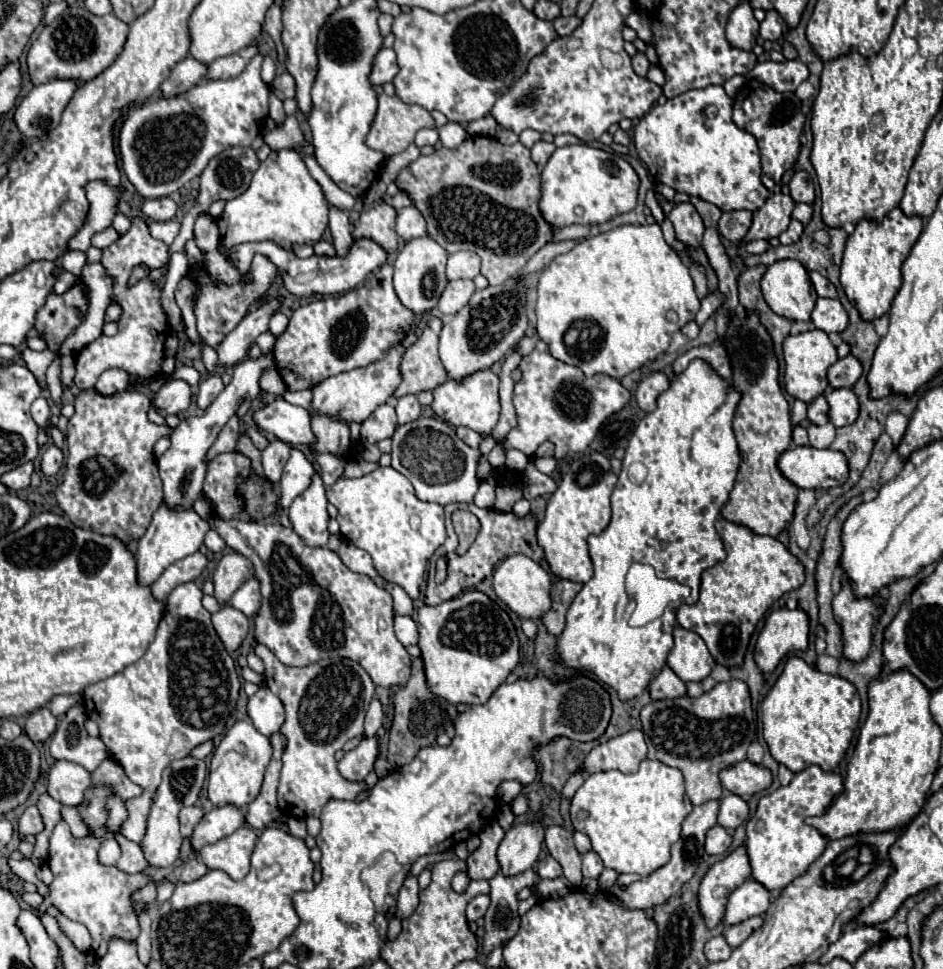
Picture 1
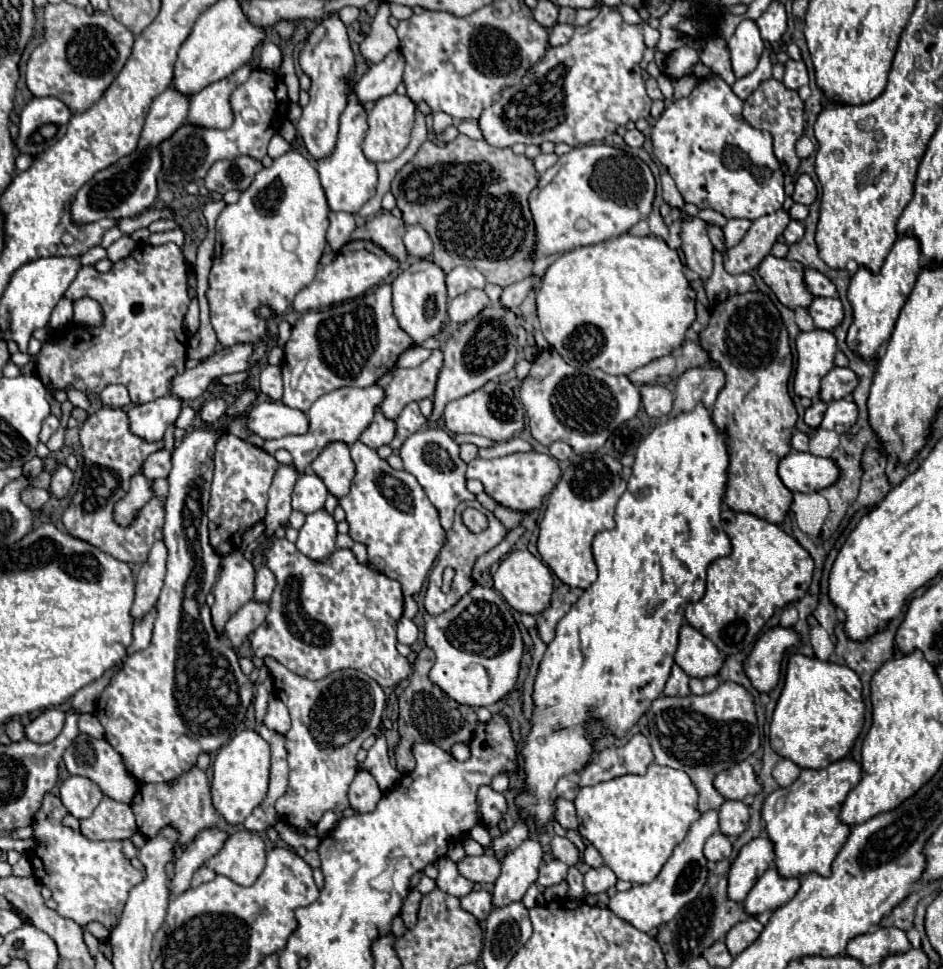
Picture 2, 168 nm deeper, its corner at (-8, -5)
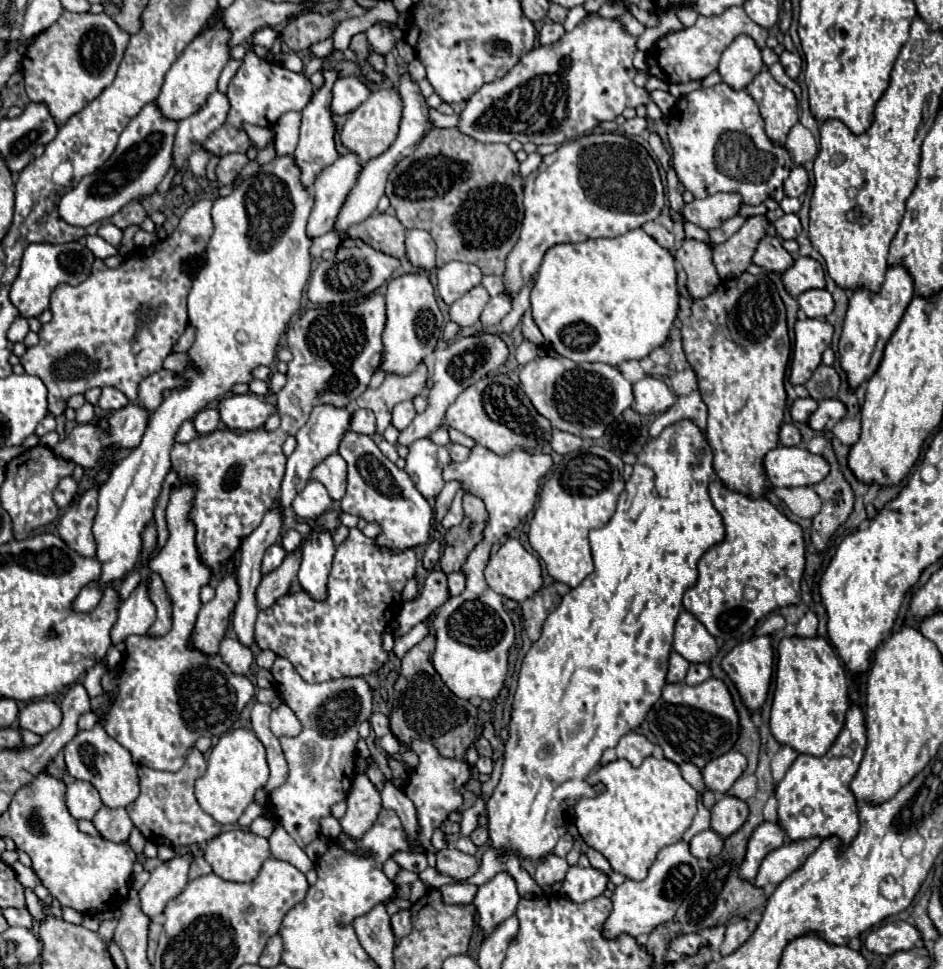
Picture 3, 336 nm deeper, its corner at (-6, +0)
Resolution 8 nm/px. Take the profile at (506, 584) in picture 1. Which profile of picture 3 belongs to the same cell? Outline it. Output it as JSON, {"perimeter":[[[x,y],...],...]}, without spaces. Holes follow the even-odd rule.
{"perimeter":[[[508,540],[488,560],[484,570],[488,586],[516,602],[532,598],[542,588],[542,568],[520,540]]]}

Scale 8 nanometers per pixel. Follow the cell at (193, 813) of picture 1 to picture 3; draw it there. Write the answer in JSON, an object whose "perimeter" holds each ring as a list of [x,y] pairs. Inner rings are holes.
{"perimeter":[[[192,748],[188,754],[186,764],[178,772],[160,772],[146,766],[138,766],[138,778],[140,778],[140,796],[126,808],[134,826],[142,832],[142,836],[154,844],[166,844],[172,848],[182,848],[190,844],[204,844],[216,834],[220,834],[222,824],[216,822],[210,814],[206,814],[196,796],[194,796],[194,782],[202,778],[206,772],[206,760],[204,756]],[[164,786],[166,796],[156,796],[156,788]]]}

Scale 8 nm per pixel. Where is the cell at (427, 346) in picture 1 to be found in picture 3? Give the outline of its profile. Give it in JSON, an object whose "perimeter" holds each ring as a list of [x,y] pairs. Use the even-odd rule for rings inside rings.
{"perimeter":[[[418,364],[416,370],[408,376],[400,374],[386,374],[386,380],[378,388],[368,388],[360,398],[356,398],[358,408],[368,408],[376,414],[376,434],[382,434],[386,426],[392,422],[392,408],[398,402],[412,400],[418,394],[426,392],[428,382],[428,368],[426,364]]]}

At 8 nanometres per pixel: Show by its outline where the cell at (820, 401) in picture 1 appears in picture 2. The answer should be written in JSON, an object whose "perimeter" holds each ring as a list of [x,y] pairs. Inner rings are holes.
{"perimeter":[[[814,399],[814,403],[804,413],[804,423],[808,427],[818,427],[822,417],[824,417],[824,411],[826,411],[826,403],[820,401],[820,399]]]}

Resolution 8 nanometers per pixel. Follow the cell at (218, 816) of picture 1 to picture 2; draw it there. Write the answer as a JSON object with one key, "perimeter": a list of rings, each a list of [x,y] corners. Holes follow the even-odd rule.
{"perimeter":[[[204,829],[184,851],[182,855],[174,861],[174,877],[170,879],[168,887],[170,887],[170,893],[174,895],[180,895],[184,893],[186,889],[190,889],[190,879],[192,879],[192,873],[202,867],[212,855],[216,855],[224,841],[228,839],[228,833],[220,831],[220,829]]]}

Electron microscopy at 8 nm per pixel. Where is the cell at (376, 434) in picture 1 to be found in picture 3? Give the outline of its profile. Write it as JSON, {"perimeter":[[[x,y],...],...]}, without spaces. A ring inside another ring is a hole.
{"perimeter":[[[354,410],[352,414],[352,422],[350,422],[350,428],[358,434],[376,434],[376,418],[374,418],[374,412],[372,410]]]}

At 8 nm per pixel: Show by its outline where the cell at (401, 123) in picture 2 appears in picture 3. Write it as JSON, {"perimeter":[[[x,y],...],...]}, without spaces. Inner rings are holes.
{"perimeter":[[[376,90],[370,94],[370,98],[366,102],[362,102],[354,112],[348,114],[346,118],[346,124],[342,126],[342,144],[356,152],[360,156],[360,162],[366,164],[368,160],[380,156],[382,152],[388,150],[388,146],[396,140],[396,134],[398,134],[398,124],[400,124],[400,118],[402,118],[402,98],[396,90]]]}

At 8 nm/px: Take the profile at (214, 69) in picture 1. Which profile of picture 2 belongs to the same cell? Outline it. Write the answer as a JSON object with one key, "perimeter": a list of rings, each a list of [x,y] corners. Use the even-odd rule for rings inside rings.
{"perimeter":[[[244,65],[234,75],[228,75],[222,81],[212,83],[210,87],[202,89],[198,95],[190,101],[190,111],[186,123],[196,127],[208,127],[208,129],[226,129],[234,123],[234,113],[230,107],[230,95],[232,91],[244,83],[250,75],[252,67]]]}

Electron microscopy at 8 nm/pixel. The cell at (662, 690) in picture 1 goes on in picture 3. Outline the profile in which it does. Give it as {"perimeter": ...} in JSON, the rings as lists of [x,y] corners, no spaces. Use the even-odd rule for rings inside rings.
{"perimeter":[[[672,652],[672,654],[670,654],[670,668],[668,668],[666,682],[672,682],[672,684],[676,684],[676,682],[684,682],[684,676],[686,676],[688,666],[690,666],[690,664],[688,664],[680,654]]]}

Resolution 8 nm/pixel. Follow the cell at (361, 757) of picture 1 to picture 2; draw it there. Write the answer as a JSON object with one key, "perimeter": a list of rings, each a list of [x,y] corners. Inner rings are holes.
{"perimeter":[[[360,769],[350,785],[348,797],[356,813],[366,813],[366,811],[374,811],[374,807],[378,805],[378,799],[382,799],[382,791],[370,773]]]}

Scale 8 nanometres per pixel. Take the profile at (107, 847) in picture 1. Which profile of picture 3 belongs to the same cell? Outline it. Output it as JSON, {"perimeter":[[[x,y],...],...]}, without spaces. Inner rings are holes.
{"perimeter":[[[132,830],[132,834],[130,834],[130,838],[128,838],[128,844],[130,844],[130,848],[136,852],[136,854],[140,854],[142,850],[144,850],[144,844],[146,844],[146,838],[140,834],[140,830]]]}

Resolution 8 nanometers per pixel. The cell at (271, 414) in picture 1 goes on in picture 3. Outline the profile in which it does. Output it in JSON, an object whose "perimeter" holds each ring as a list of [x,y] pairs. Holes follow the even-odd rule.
{"perimeter":[[[256,394],[224,398],[218,404],[218,410],[222,422],[232,430],[258,430],[272,414],[276,414],[276,406]]]}

